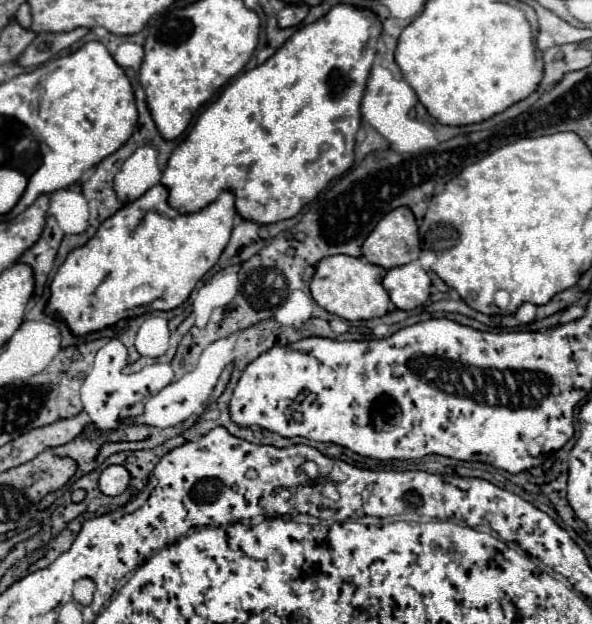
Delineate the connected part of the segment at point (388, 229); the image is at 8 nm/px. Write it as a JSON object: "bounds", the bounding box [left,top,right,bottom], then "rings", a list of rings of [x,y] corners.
{"bounds":[362,208,420,268],"rings":[[[410,208],[388,212],[372,230],[362,246],[362,256],[376,266],[396,268],[410,264],[420,254],[420,238],[414,214]]]}

